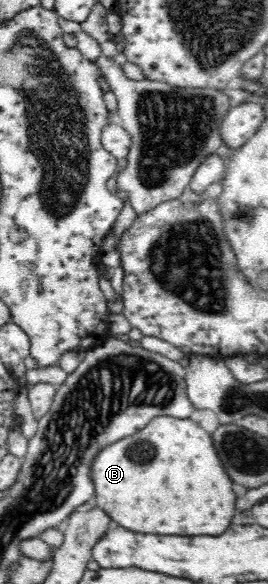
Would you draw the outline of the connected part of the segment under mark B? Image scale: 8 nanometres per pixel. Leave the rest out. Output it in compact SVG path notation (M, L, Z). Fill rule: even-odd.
M156 415L156 418L152 419L152 422L148 423L148 426L144 430L140 430L138 434L126 438L126 440L120 440L108 448L104 448L94 464L91 466L91 479L93 480L94 487L96 487L95 500L98 503L98 507L104 510L104 513L111 519L111 523L120 525L124 529L143 533L143 534L170 534L170 536L196 536L196 534L222 534L224 530L228 530L228 526L232 524L232 518L234 518L234 504L236 504L236 496L234 496L234 490L232 490L232 480L228 478L226 474L225 466L220 462L218 454L209 432L206 432L195 420L191 418L181 419L169 416ZM138 440L138 448L132 448L132 442Z

